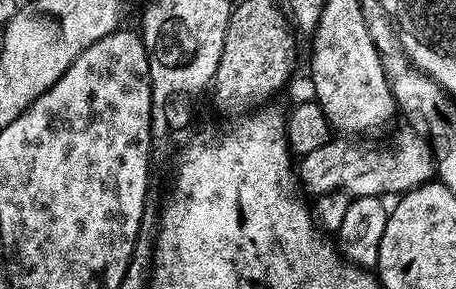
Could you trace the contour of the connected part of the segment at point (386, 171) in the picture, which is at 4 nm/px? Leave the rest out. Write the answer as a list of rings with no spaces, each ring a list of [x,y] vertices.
[[[414,128],[399,130],[391,146],[370,146],[367,140],[348,140],[343,136],[332,137],[313,152],[302,155],[297,162],[297,182],[311,196],[343,190],[352,198],[387,194],[402,196],[432,181],[437,174],[437,159],[428,139]]]

